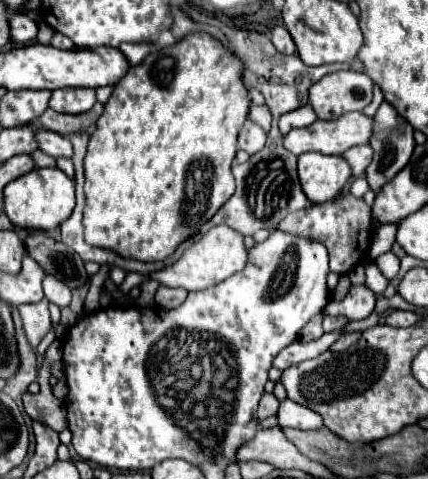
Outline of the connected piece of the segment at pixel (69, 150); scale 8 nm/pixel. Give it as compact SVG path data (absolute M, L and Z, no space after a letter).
M37 129L35 139L37 139L39 149L51 157L71 157L73 155L73 147L71 147L69 139L59 133L51 133L47 129Z

